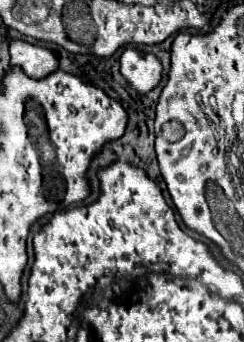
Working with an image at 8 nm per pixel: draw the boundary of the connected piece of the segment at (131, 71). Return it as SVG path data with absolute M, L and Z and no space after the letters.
M126 48L120 56L120 66L122 76L140 94L154 90L162 80L162 64L152 54L142 54L134 48Z

